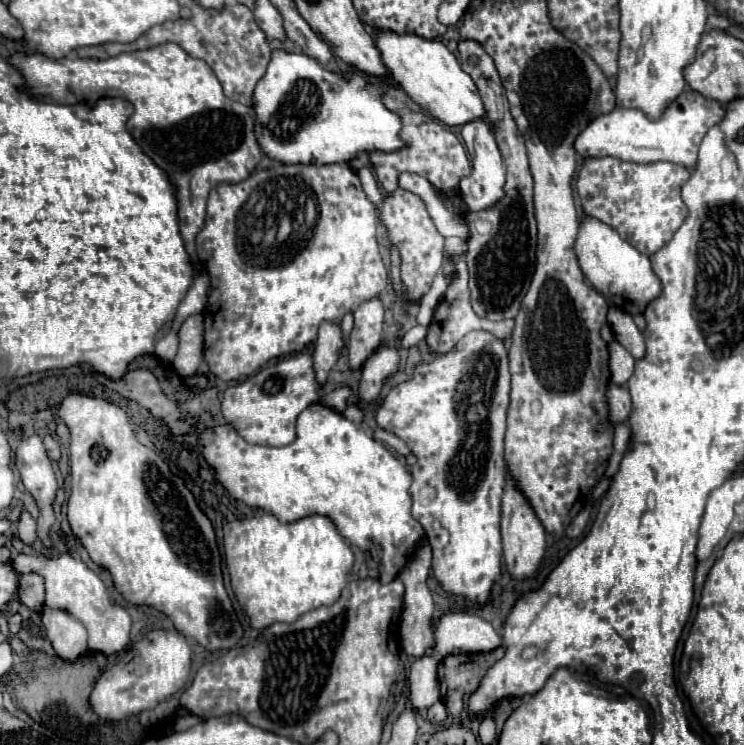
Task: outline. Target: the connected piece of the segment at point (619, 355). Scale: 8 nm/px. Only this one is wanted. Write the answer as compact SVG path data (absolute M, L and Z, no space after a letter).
M616 340L608 344L610 348L610 372L612 372L612 382L624 386L628 382L628 378L634 372L634 358L630 356L630 352L620 346Z

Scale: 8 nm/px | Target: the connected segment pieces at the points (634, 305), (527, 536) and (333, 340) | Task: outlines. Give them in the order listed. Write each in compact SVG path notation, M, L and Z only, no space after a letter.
M584 214L580 218L578 236L574 242L574 252L578 258L580 270L590 280L590 284L600 294L604 294L604 298L608 298L610 302L612 302L612 296L616 296L616 294L620 298L624 298L624 306L632 314L642 314L644 308L662 292L660 278L650 268L650 258L646 254L640 254L626 240L622 240L612 226L600 222L592 216Z
M508 474L504 496L502 496L502 520L500 520L500 534L504 546L504 562L512 578L528 578L536 572L544 550L546 550L546 532L542 522L538 520L536 512L532 510L528 498L518 490L516 480Z
M324 322L318 330L318 340L316 340L316 350L314 350L314 374L320 388L324 388L328 380L328 372L336 364L338 350L342 346L344 346L344 338L340 332L340 326L332 322Z

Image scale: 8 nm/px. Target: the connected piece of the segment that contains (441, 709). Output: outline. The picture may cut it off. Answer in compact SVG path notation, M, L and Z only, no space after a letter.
M432 704L432 706L428 708L428 720L434 722L434 724L444 722L446 716L448 716L448 714L446 714L446 706L444 706L444 704Z

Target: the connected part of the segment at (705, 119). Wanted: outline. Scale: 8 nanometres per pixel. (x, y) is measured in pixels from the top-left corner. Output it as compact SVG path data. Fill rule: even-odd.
M690 90L680 94L662 114L660 120L648 120L636 108L614 108L608 114L598 116L592 120L580 136L574 140L574 148L582 158L600 158L600 156L614 156L628 162L648 164L648 162L674 162L686 168L696 166L698 146L704 134L724 118L726 110L720 102L708 100L702 94Z

